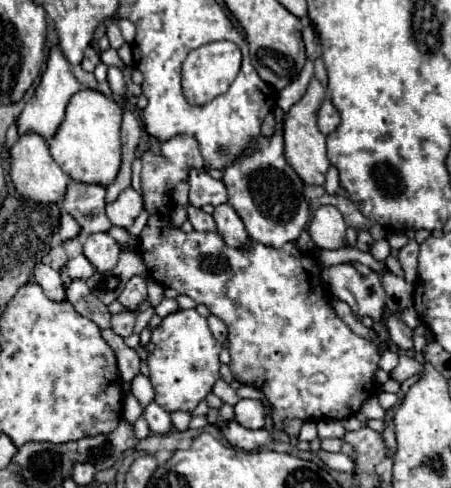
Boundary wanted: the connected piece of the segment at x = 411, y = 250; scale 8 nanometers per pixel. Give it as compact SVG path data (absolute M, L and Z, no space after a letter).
M411 234L411 242L407 242L401 250L399 250L399 262L405 270L405 280L409 284L417 282L417 256L419 256L419 244L415 242L415 236Z

